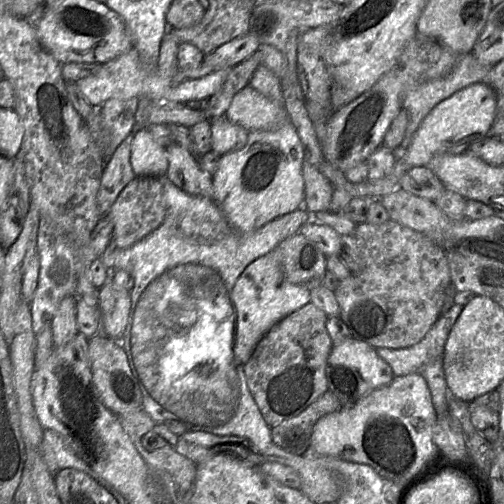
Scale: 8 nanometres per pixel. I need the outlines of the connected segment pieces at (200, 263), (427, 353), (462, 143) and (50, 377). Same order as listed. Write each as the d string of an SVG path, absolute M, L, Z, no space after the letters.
M168 180L164 183L163 197L166 202L166 215L163 223L147 237L132 247L121 250L114 264L114 269L124 270L133 277L133 287L130 292L130 311L128 323L121 340L117 341L127 355L131 372L139 384L142 393L142 407L156 423L165 420L177 420L185 425L188 431L199 431L218 436L238 436L248 439L257 449L264 450L272 444L271 427L265 422L255 403L245 378L243 365L239 364L233 354L233 344L236 333L236 313L231 302L232 289L245 268L259 257L273 250L281 241L298 233L300 227L308 223L308 211L295 210L278 217L250 234L237 232L227 221L218 207L210 198L190 196Z
M454 304L448 311L442 312L428 333L416 345L401 349L377 348L376 352L378 356L391 366L395 377L411 373L421 374L421 368L425 364L436 358L443 358L446 341L463 308L464 306Z
M482 82L471 84L443 100L430 111L407 147L403 162L409 167L426 167L437 155L463 153L472 142L487 136L495 119L494 91Z
M78 332L68 343L54 347L47 359L35 367L31 379L34 408L44 429L59 433L67 447L81 458L103 483L115 489L129 501L141 491L147 475L147 466L130 437L123 430L118 416L106 408L97 395L92 379L88 341L89 339Z

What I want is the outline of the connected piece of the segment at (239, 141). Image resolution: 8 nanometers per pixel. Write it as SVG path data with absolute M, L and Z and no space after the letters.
M225 116L209 119L212 133L212 152L223 156L241 149L247 141L248 131L230 122Z

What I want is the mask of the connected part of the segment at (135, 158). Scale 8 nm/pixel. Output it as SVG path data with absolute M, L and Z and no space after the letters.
M148 128L135 133L130 162L135 176L166 177L168 169L166 150L154 141Z

